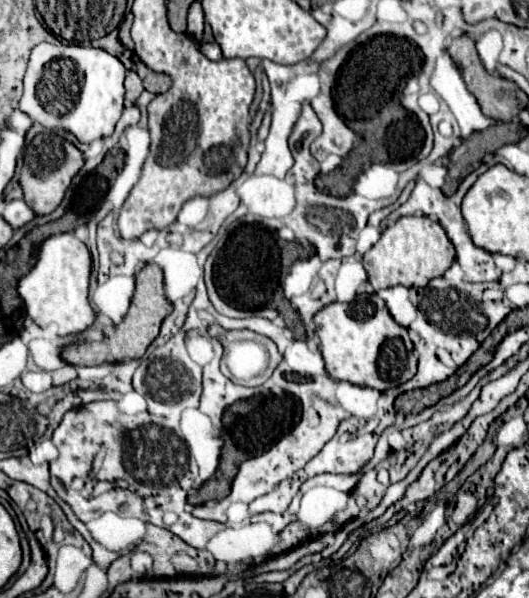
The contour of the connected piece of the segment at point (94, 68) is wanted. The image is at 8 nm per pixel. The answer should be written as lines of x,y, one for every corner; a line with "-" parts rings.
39,43
29,59
29,69
25,73
23,81
25,87
23,87
23,97
19,101
19,109
25,115
29,115
35,123
43,125
45,129
65,129
73,133
81,143
93,143
97,139
113,135
113,127
123,111
123,95
125,95
123,79
125,79
123,63
103,49

